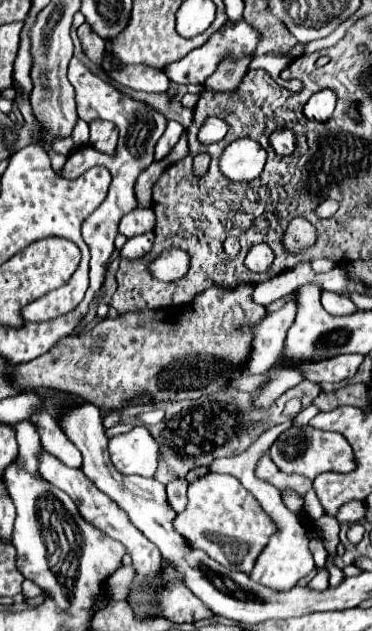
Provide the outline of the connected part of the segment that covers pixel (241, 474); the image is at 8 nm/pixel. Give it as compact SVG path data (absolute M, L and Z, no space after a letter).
M293 419L281 423L281 425L275 425L273 429L267 429L245 453L241 455L235 455L235 457L229 457L229 459L221 459L221 461L213 461L213 465L209 465L211 471L215 473L225 473L225 475L233 475L241 481L241 485L253 493L253 497L261 503L261 507L267 511L269 517L275 519L275 525L277 525L277 531L271 535L269 543L265 545L265 549L261 551L261 555L257 557L255 561L255 567L251 569L249 577L273 591L289 591L301 577L305 577L307 573L313 571L313 555L309 551L309 537L303 529L303 525L297 521L297 515L293 515L285 503L281 501L281 495L277 493L277 489L273 489L273 485L257 479L253 475L253 465L257 461L257 457L261 457L261 453L267 453L267 449L271 447L271 443L285 431L293 425Z

